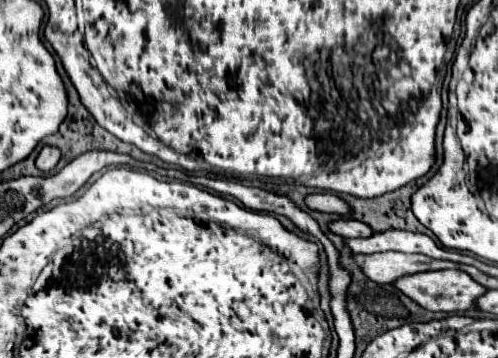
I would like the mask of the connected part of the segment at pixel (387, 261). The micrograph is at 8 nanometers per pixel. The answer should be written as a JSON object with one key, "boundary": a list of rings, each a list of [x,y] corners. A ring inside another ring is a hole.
{"boundary":[[[395,251],[355,255],[355,261],[363,267],[367,277],[375,283],[393,283],[399,277],[415,275],[423,271],[455,269],[455,265],[449,261],[437,261],[425,255],[405,255],[405,253],[395,253]]]}

